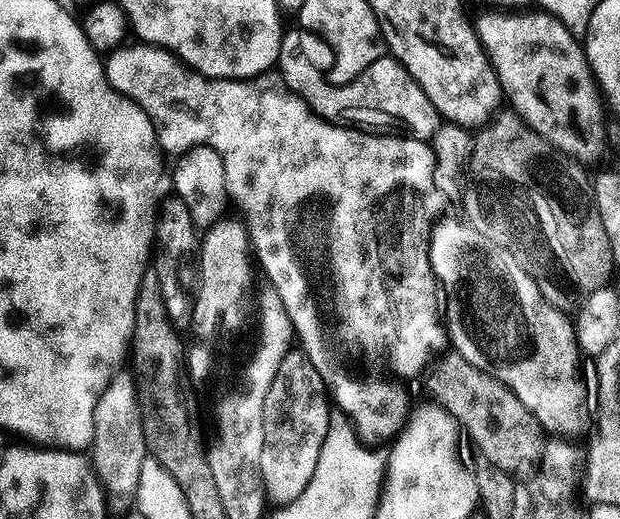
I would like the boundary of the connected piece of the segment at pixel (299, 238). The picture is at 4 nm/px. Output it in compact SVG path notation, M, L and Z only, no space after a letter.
M120 44L106 54L105 68L109 83L121 95L133 99L133 103L137 103L137 107L141 107L145 115L149 115L155 128L155 138L159 140L159 148L164 154L182 155L194 145L208 145L213 147L213 151L217 151L217 155L221 155L225 167L227 195L234 204L236 201L240 205L244 213L242 216L247 226L248 236L251 238L254 260L262 276L264 273L271 280L271 285L275 288L272 289L274 296L283 300L291 326L295 329L298 344L321 375L326 392L334 404L336 401L339 404L336 406L350 417L355 426L355 432L364 442L375 443L371 441L387 440L390 442L402 430L409 416L409 408L407 409L407 397L403 390L398 389L391 381L382 381L381 378L375 377L379 373L379 364L388 365L399 373L421 372L422 374L432 360L431 355L435 352L438 354L448 344L445 325L441 320L441 301L437 296L437 282L431 274L431 264L427 258L429 221L423 217L415 217L415 193L421 192L423 185L430 186L433 181L435 157L431 154L430 144L406 135L384 135L379 131L364 131L359 127L324 121L296 93L292 93L282 77L278 75L242 79L206 77L196 69L183 64L174 53L168 52L167 49L160 49L158 45L127 44Z

